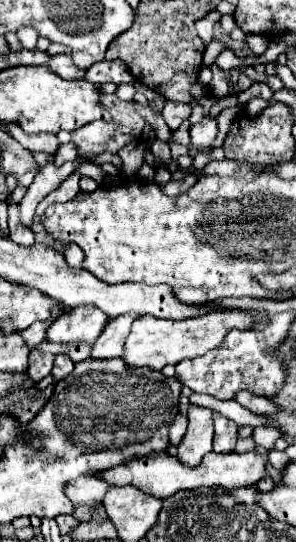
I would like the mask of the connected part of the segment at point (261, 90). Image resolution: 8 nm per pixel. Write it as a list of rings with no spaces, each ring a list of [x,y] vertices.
[[[254,83],[250,89],[246,89],[246,91],[242,91],[242,93],[238,95],[237,104],[246,103],[246,101],[256,99],[256,97],[270,101],[270,99],[272,99],[272,91],[270,91],[270,87],[268,87],[268,85],[264,85],[264,83]]]

